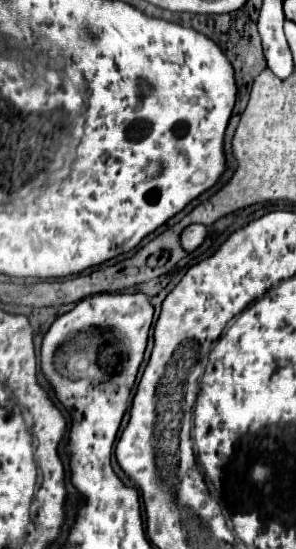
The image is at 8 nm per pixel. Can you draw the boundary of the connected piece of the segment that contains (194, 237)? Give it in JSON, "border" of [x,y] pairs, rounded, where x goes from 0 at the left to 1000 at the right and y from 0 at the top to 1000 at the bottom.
{"border":[[[642,410],[615,421],[608,428],[608,443],[615,443],[615,454],[622,457],[655,457],[696,432],[696,413],[689,410]]]}

